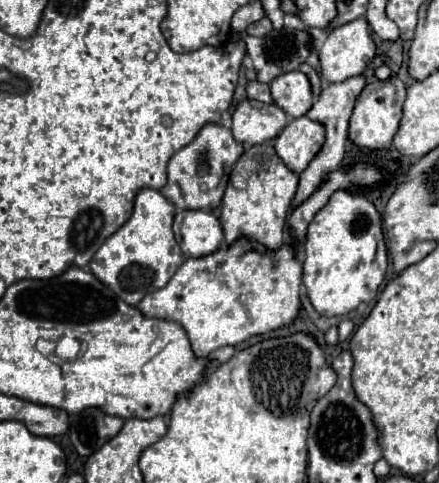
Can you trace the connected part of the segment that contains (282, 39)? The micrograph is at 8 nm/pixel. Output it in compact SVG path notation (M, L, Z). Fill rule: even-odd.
M283 27L281 31L271 31L265 37L245 35L247 53L253 59L253 67L257 71L257 79L261 83L271 83L281 73L289 73L299 69L303 61L311 55L309 43L313 43L313 35L307 29L289 31Z

